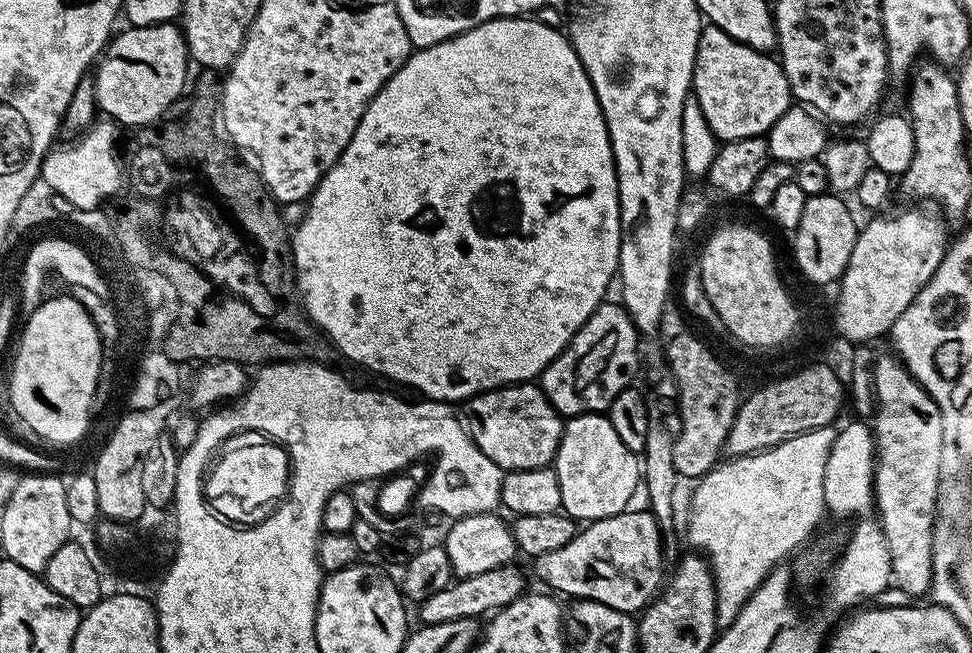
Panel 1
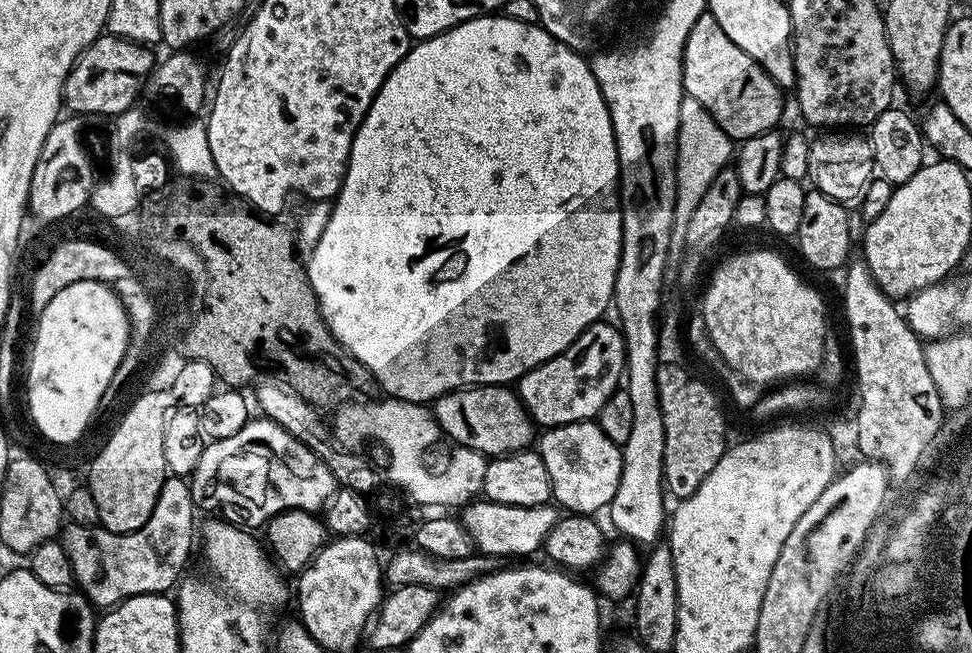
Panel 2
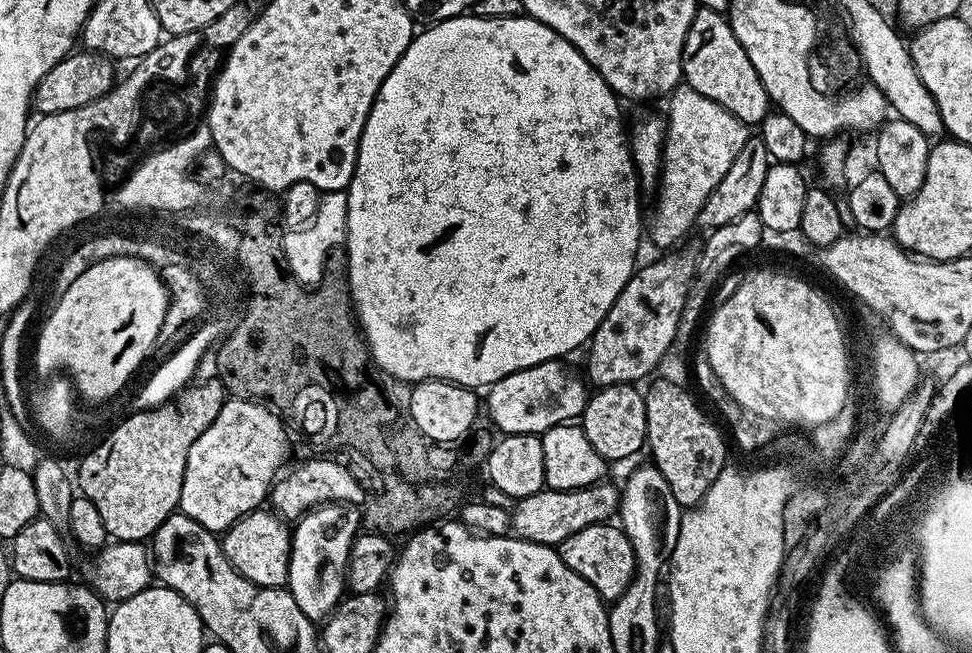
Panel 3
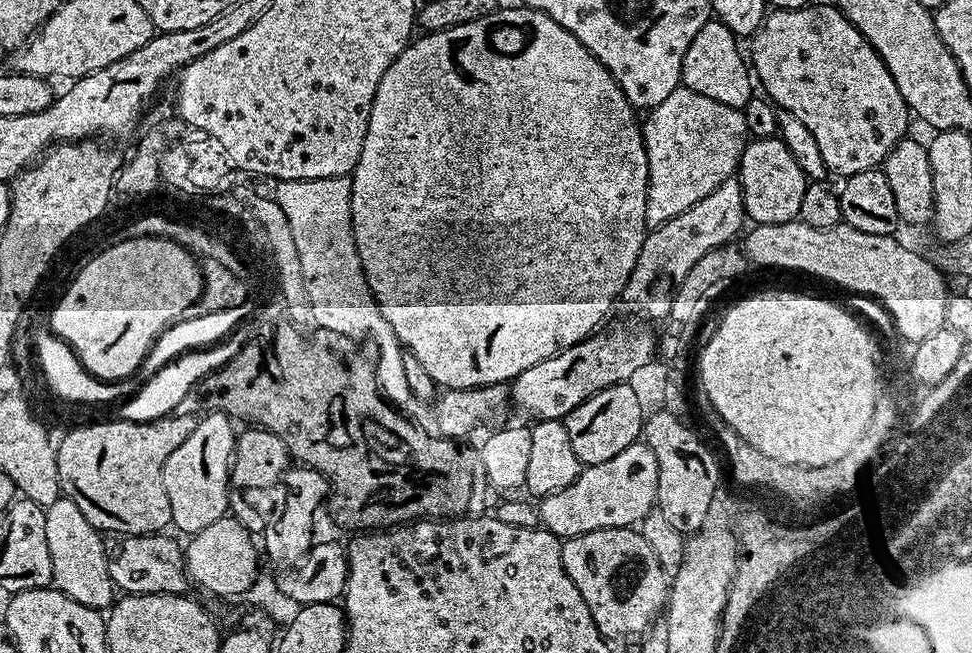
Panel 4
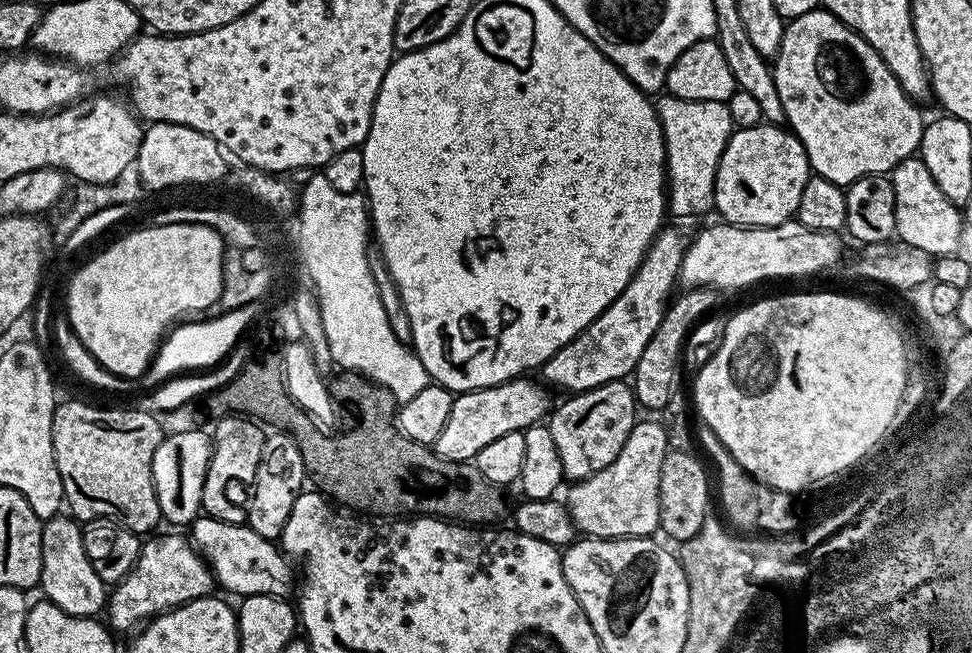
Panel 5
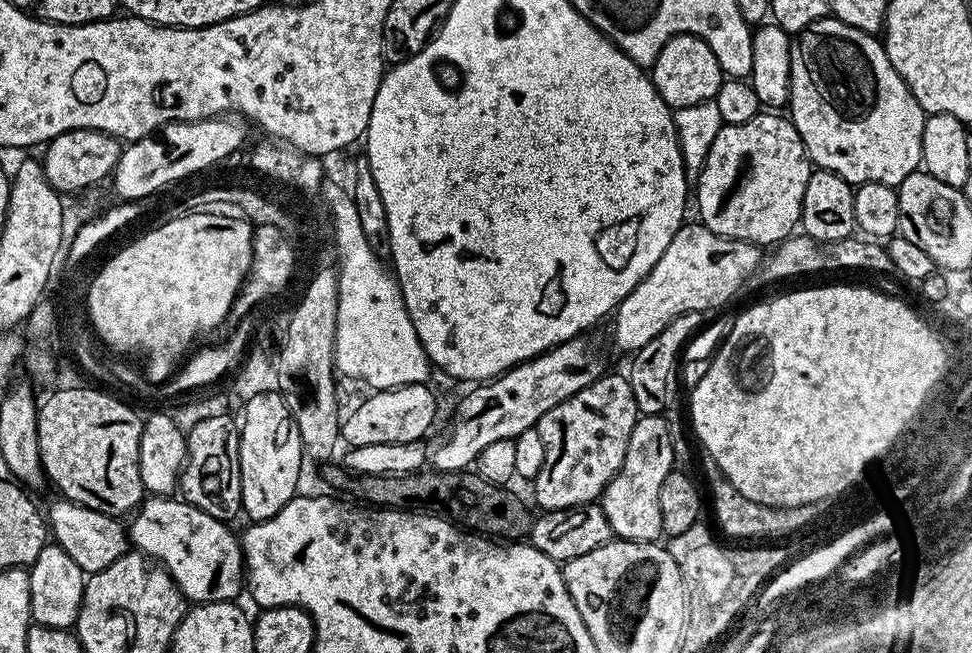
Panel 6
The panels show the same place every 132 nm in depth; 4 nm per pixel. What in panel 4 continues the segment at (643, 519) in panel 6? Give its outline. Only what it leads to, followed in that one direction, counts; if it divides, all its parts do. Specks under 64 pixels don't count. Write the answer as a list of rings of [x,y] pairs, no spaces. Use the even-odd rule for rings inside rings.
[[[637,442],[626,446],[626,450],[622,450],[622,454],[614,454],[614,458],[606,458],[606,462],[581,467],[578,478],[574,478],[574,482],[570,482],[570,486],[543,497],[538,504],[540,524],[561,538],[607,528],[630,528],[639,525],[639,520],[648,511],[653,511],[657,490],[658,458],[654,458],[654,450],[650,450],[648,444]]]

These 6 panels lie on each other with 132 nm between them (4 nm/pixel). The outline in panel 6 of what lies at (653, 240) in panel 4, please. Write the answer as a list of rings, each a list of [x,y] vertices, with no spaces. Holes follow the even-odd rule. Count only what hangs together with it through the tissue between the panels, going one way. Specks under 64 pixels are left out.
[[[584,334],[578,335],[533,360],[514,365],[495,380],[477,383],[473,392],[461,398],[448,437],[433,452],[431,449],[431,467],[438,472],[471,469],[486,446],[491,446],[493,442],[515,440],[526,430],[534,428],[546,410],[554,410],[554,406],[566,402],[566,398],[578,394],[605,375],[604,352],[588,338]]]

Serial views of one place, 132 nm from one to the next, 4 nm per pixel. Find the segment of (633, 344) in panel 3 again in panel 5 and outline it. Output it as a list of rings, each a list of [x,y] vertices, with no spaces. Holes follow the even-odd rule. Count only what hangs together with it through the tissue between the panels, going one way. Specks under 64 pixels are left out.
[[[521,374],[494,388],[476,388],[472,392],[459,393],[453,399],[450,418],[446,418],[442,434],[438,434],[434,451],[450,462],[472,462],[482,446],[502,438],[502,434],[523,432],[532,424],[541,423],[553,411],[553,393],[539,379],[531,380],[530,377],[531,375]]]

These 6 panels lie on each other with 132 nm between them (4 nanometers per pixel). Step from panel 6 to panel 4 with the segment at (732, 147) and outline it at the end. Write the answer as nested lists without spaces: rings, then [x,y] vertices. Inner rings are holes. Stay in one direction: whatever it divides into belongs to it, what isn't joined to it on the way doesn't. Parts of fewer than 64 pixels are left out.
[[[753,139],[745,143],[744,152],[740,155],[738,179],[742,186],[744,214],[753,225],[788,224],[799,217],[802,194],[807,190],[809,181],[783,140]]]

